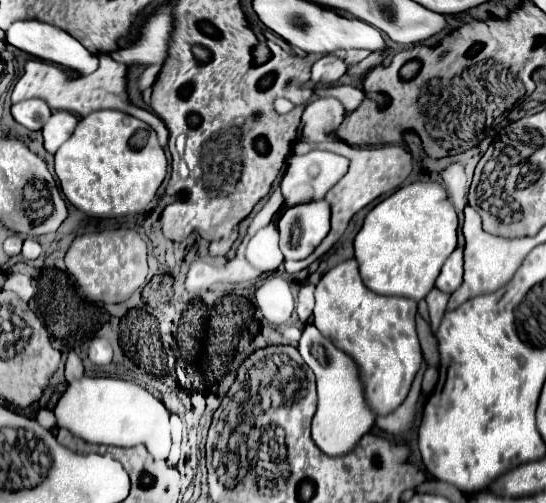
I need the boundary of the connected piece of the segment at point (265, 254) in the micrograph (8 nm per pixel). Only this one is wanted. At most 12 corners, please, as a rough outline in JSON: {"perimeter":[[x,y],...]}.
{"perimeter":[[278,218],[260,230],[246,258],[262,272],[274,272],[284,260],[278,248]]}

